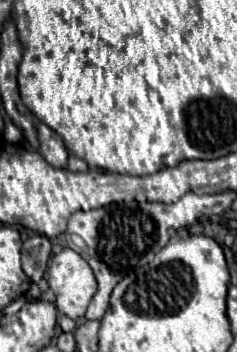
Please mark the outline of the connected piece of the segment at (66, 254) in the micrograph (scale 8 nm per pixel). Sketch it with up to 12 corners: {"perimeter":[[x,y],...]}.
{"perimeter":[[71,248],[51,258],[49,286],[61,314],[79,320],[97,290]]}

